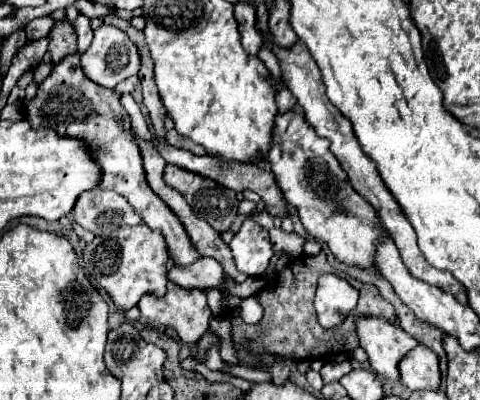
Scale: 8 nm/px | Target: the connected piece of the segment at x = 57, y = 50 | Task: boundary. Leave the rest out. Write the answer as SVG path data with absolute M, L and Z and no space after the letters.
M57 22L53 26L53 30L49 32L51 44L49 44L49 52L51 52L51 60L53 64L61 62L65 56L69 54L77 54L77 34L73 30L73 26L69 22Z

